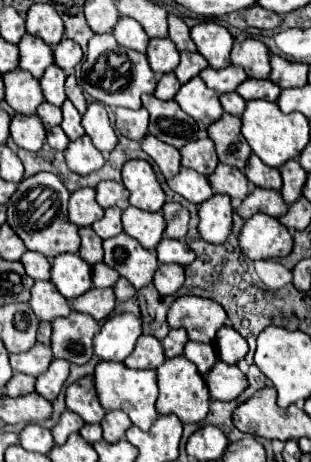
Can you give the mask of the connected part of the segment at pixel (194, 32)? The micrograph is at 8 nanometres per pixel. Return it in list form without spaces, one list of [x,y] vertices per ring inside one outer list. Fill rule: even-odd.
[[[204,21],[194,25],[190,29],[190,35],[196,43],[196,49],[202,53],[212,69],[222,69],[230,65],[230,49],[234,39],[226,27],[214,21]]]

